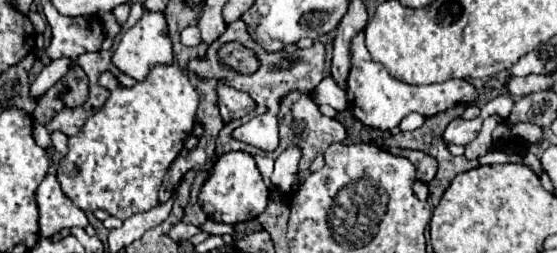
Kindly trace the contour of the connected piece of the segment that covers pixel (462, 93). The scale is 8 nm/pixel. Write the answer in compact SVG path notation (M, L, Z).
M359 32L351 40L351 70L347 78L347 102L355 118L359 118L365 126L379 128L379 130L391 130L399 126L399 122L409 112L419 112L421 116L435 116L461 102L475 104L477 98L479 98L477 88L467 80L447 80L447 82L429 84L429 86L411 86L401 80L395 80L389 76L385 66L375 62L371 54L367 52L365 32Z

